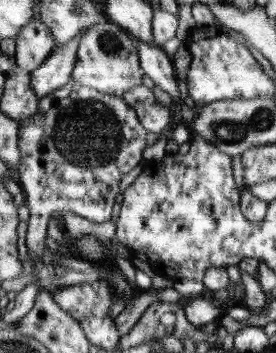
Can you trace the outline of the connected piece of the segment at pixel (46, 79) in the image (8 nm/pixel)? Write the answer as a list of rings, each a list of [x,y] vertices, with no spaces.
[[[86,26],[76,38],[72,39],[72,42],[55,50],[47,61],[44,61],[36,70],[31,71],[31,89],[35,91],[37,99],[41,100],[55,93],[72,80],[80,38],[89,27],[91,26]]]

